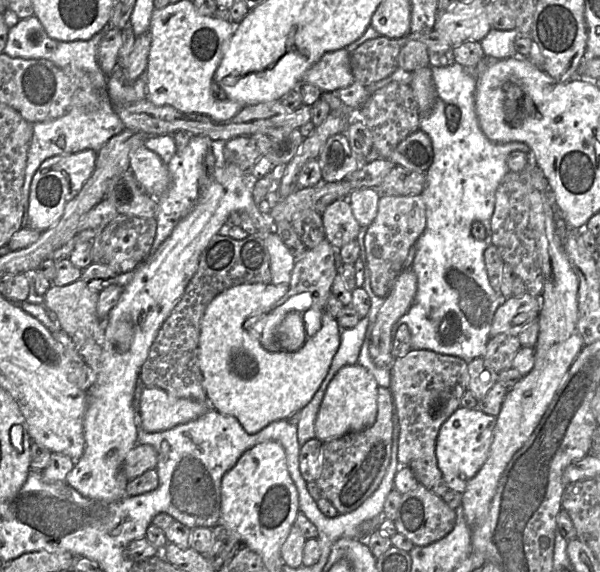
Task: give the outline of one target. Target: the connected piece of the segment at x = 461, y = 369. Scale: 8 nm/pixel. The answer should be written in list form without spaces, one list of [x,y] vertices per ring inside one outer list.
[[[413,349],[393,360],[390,373],[389,389],[400,426],[397,459],[413,471],[420,485],[442,497],[450,489],[438,467],[436,440],[442,424],[461,407],[468,383],[467,363],[459,357]]]

